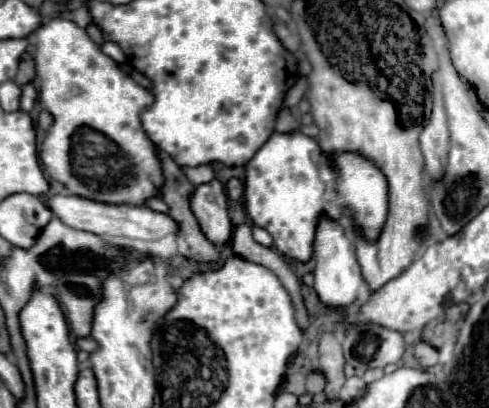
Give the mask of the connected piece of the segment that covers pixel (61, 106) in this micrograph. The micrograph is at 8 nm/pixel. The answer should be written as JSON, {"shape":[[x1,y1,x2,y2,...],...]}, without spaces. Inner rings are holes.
{"shape":[[51,19,41,25,33,35,37,49,35,69,37,77,41,77,41,103,55,117,55,123,49,129,41,149,41,161,45,169,53,179,61,181,77,195,95,201,141,205,161,187,161,177,157,177,157,157,153,157,153,143,145,137,139,119,141,109,153,103,151,93,139,87,127,73,123,73,111,57,103,55,101,49,89,39,85,29,77,27,69,19],[83,125,105,133,105,137,117,143,119,149,135,165,139,181,121,181,119,185,111,187,111,191,93,191,81,185,81,181,73,175,69,167,69,137,77,131,77,127],[141,177,147,181,141,181]]}

